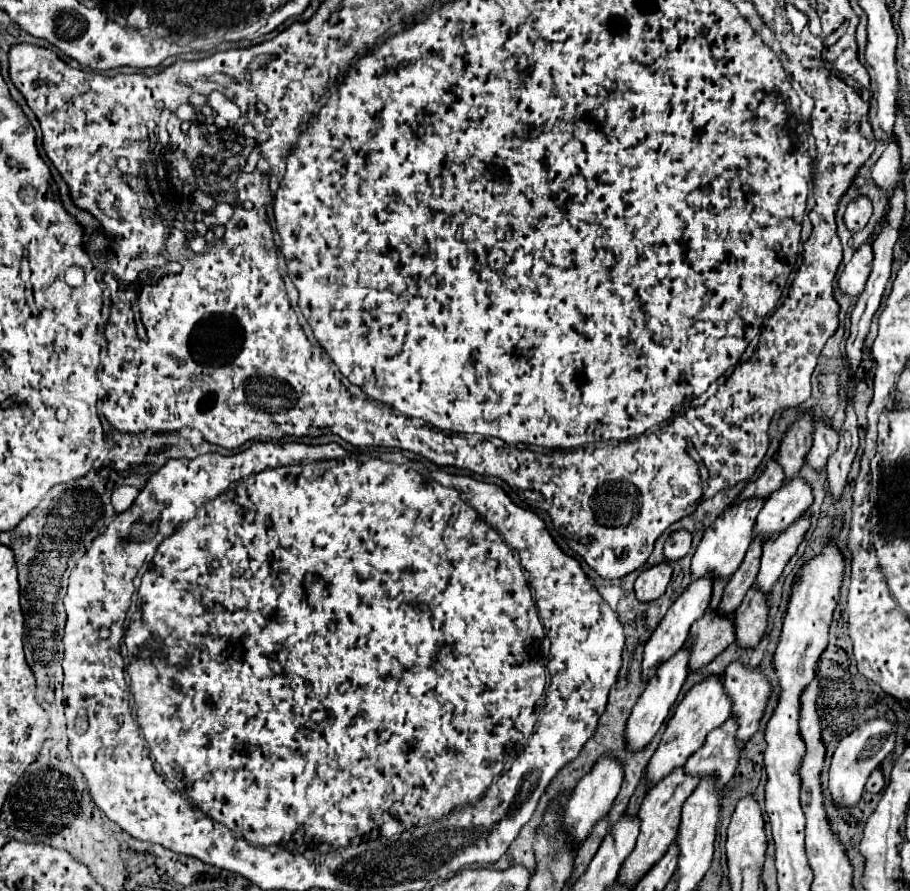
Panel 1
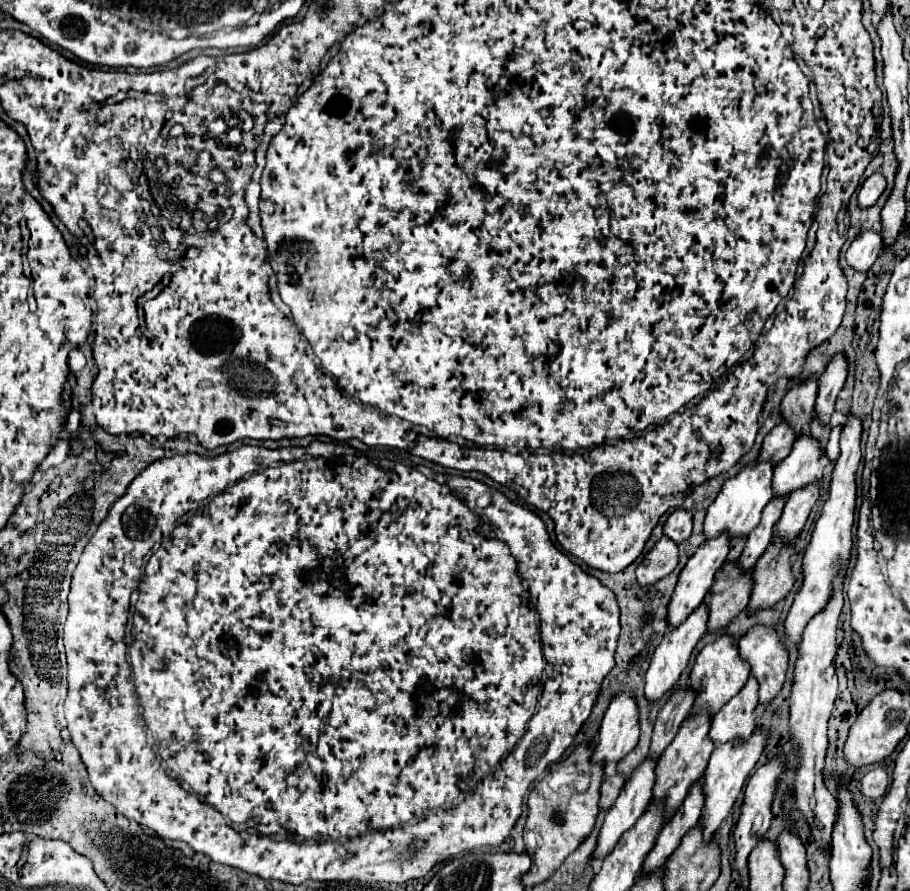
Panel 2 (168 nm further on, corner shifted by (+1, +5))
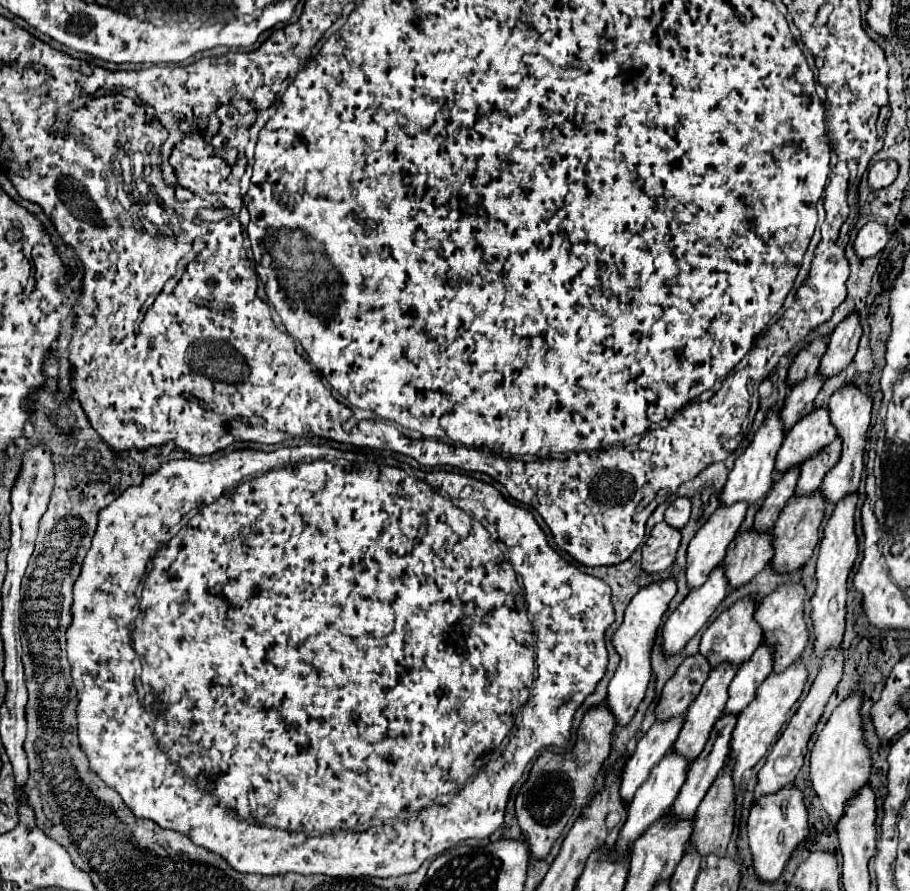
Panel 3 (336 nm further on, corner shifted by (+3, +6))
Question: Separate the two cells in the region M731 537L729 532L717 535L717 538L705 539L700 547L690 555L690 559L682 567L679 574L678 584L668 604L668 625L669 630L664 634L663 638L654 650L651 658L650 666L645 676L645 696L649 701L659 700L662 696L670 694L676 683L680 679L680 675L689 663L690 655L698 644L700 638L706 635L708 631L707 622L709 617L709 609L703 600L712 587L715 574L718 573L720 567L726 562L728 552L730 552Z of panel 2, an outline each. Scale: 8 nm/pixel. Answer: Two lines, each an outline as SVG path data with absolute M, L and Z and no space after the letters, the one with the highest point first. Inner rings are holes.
M729 532L717 535L717 538L705 539L700 547L697 547L695 552L690 555L690 559L682 567L682 571L679 574L678 584L668 604L668 625L669 629L679 626L688 615L696 610L697 606L703 604L703 600L708 592L708 589L712 587L715 574L718 573L720 567L726 562L728 552L730 552L731 537Z
M706 603L700 604L693 610L688 618L685 618L679 626L669 629L654 650L651 658L650 666L645 676L645 696L649 701L659 700L662 696L670 694L676 683L680 679L680 675L689 663L690 655L698 644L700 638L706 635L708 631L707 622L709 617L709 609Z

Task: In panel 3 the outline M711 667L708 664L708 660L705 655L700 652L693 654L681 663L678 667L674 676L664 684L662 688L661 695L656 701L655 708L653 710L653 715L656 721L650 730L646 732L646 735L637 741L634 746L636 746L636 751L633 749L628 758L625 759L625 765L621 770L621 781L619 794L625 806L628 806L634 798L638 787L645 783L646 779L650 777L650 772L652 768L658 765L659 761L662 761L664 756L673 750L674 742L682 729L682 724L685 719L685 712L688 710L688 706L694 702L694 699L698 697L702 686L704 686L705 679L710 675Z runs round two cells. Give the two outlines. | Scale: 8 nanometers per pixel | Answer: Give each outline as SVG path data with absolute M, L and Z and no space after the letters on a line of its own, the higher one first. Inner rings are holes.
M697 652L687 657L662 688L653 710L656 721L667 722L685 713L700 694L710 672L705 655Z
M681 713L667 722L655 721L646 735L635 743L634 755L632 749L621 770L619 794L625 806L632 802L638 787L650 777L652 768L673 750L684 719L685 713Z

